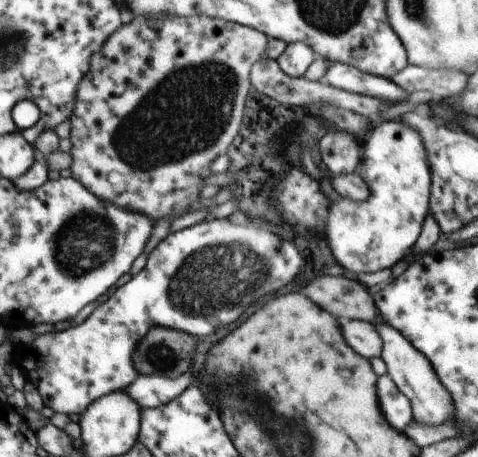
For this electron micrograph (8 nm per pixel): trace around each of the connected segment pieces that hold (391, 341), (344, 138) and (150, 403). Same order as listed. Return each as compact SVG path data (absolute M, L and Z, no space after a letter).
M388 324L375 325L376 331L382 338L381 359L387 366L387 374L394 381L398 390L410 400L414 422L422 426L440 426L440 424L452 423L452 396L438 380L436 372L428 359L415 346L412 346L398 330L390 328Z
M328 131L318 142L320 159L328 167L332 178L354 173L361 162L363 146L354 134Z
M191 372L181 374L178 378L140 375L123 390L142 409L151 409L172 402L192 384L194 383Z

